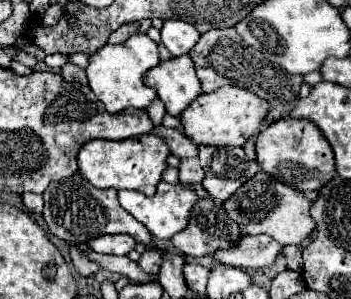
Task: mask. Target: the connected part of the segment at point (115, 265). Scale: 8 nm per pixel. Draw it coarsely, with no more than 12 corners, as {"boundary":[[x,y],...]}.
{"boundary":[[86,253],[100,267],[130,277],[134,283],[156,281],[128,257]]}

